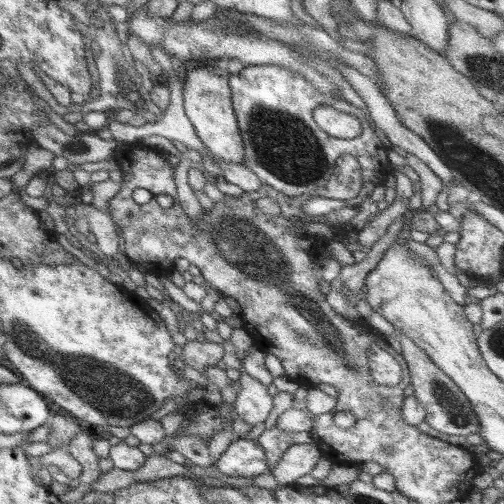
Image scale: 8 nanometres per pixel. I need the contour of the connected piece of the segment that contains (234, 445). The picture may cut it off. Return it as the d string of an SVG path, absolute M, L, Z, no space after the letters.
M251 439L233 440L215 465L230 478L250 478L269 471L265 450Z

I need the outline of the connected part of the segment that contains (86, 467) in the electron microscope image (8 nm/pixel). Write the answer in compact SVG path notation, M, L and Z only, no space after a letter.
M83 427L82 431L78 432L67 444L68 452L82 466L82 472L77 478L80 484L91 484L101 477L102 472L98 467L99 456L94 452L92 438L87 427Z

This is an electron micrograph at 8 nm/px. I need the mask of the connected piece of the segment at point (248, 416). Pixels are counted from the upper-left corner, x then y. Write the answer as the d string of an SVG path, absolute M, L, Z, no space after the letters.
M244 371L237 382L239 391L232 406L234 418L253 427L266 421L273 407L273 396L268 393L268 387Z

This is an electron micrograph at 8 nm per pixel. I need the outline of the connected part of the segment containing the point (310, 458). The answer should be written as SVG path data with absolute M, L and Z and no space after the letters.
M316 443L293 444L271 470L280 486L291 485L300 476L310 474L322 456Z

